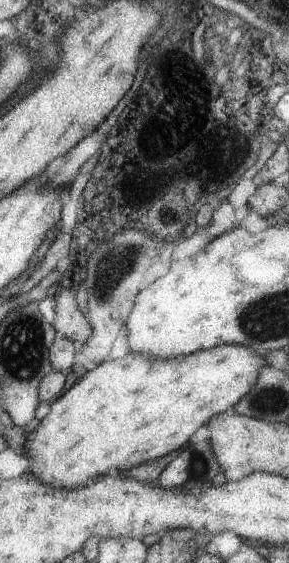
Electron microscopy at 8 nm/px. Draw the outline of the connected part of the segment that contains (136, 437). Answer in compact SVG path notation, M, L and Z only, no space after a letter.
M220 344L207 350L198 350L192 354L174 356L174 358L150 358L150 356L142 356L138 352L129 351L124 356L115 360L106 360L94 368L90 372L86 372L78 380L64 392L53 400L49 412L38 422L38 425L32 431L32 436L26 437L24 442L24 450L28 456L29 466L27 472L34 474L38 480L42 480L44 484L52 484L56 488L78 488L84 486L86 482L94 480L100 474L106 474L110 466L118 468L118 470L128 470L136 464L146 463L148 460L161 458L166 454L175 454L188 445L189 439L194 432L201 426L206 426L208 420L216 414L225 414L230 411L232 406L254 386L256 378L258 378L258 370L266 366L266 360L260 354L254 354L252 348L246 348L242 344Z

